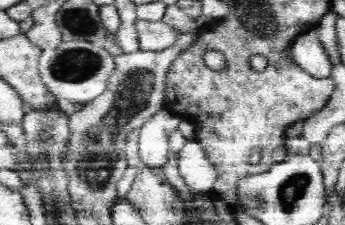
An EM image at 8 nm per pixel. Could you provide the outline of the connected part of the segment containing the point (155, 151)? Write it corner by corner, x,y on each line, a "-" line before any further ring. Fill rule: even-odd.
163,109
154,113
139,129
139,154
140,161
151,167
162,167
166,162
168,136
178,130
182,118

